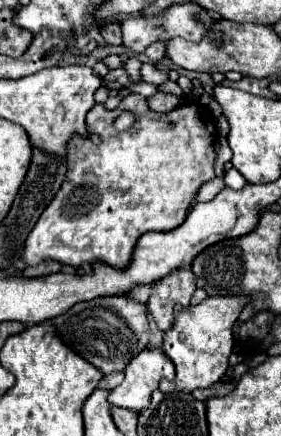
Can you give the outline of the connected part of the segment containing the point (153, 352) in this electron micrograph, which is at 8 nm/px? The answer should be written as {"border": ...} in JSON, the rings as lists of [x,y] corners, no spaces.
{"border":[[[144,349],[138,357],[134,357],[124,369],[124,381],[110,391],[110,405],[144,411],[148,405],[150,393],[158,389],[162,377],[174,379],[174,365],[166,357],[162,349]]]}

